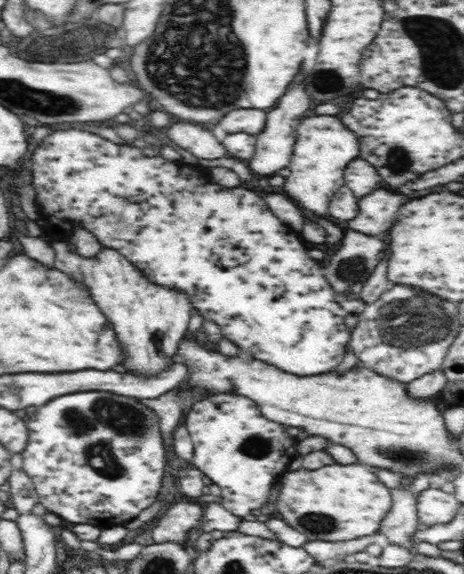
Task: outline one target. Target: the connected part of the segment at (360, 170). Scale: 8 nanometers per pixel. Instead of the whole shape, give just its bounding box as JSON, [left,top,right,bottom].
[344,157,382,197]

